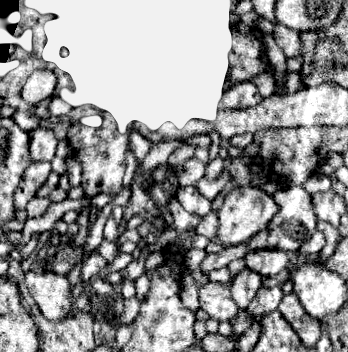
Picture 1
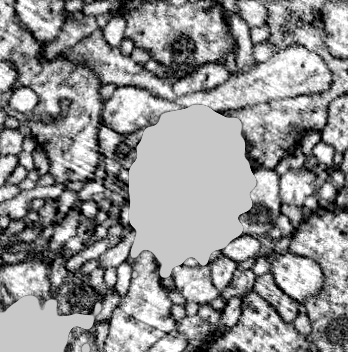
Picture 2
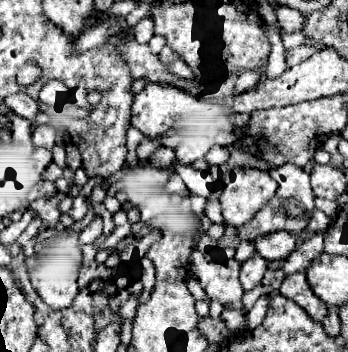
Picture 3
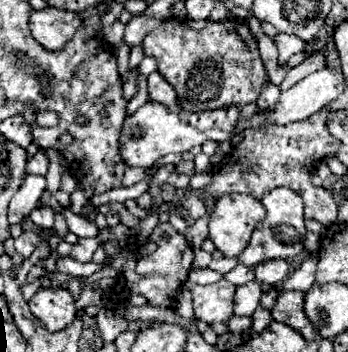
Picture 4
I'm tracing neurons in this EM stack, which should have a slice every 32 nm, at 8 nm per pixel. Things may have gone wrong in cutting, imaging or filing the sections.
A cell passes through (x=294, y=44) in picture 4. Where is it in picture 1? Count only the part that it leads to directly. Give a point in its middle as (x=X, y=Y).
(x=288, y=39)

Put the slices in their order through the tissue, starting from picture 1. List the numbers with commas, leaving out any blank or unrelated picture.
1, 2, 3, 4

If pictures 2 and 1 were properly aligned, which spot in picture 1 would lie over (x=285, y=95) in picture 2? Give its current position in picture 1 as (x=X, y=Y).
(x=311, y=124)

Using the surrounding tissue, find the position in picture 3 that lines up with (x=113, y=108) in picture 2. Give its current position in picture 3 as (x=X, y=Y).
(x=140, y=107)

